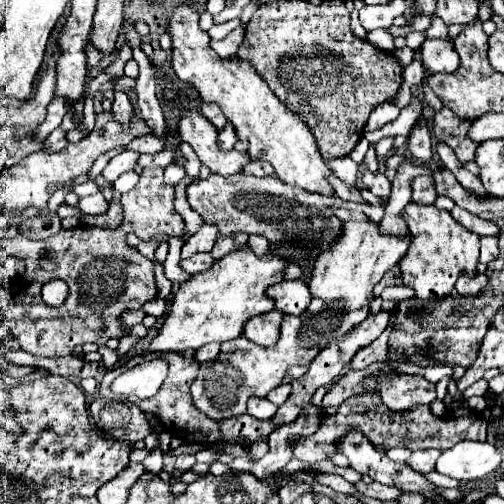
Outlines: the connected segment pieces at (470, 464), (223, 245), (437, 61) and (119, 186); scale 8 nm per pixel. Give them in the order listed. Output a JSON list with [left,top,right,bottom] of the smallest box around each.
[[435,441,501,481],[211,233,247,261],[421,39,459,73],[113,171,139,195]]

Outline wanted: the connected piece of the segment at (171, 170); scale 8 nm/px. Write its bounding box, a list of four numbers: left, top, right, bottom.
[165,163,185,185]

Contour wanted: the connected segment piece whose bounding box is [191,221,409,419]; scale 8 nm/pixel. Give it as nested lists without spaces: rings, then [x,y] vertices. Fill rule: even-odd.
[[[347,221],[343,223],[343,233],[337,239],[337,243],[331,247],[331,251],[321,253],[315,261],[315,269],[309,281],[309,291],[311,291],[311,305],[309,309],[295,317],[295,315],[285,315],[281,323],[281,333],[279,341],[273,347],[261,347],[245,337],[237,337],[235,341],[227,341],[221,345],[221,353],[207,363],[201,363],[199,375],[191,385],[191,395],[195,401],[195,407],[203,411],[211,419],[227,419],[227,417],[237,417],[245,413],[245,403],[249,397],[265,397],[273,387],[277,387],[285,371],[293,365],[309,365],[313,357],[333,339],[343,337],[349,333],[355,325],[359,325],[363,319],[367,319],[369,313],[369,303],[373,301],[373,287],[375,283],[381,281],[381,277],[393,269],[399,259],[407,253],[409,239],[407,237],[389,237],[379,233],[379,225],[373,221]]]

